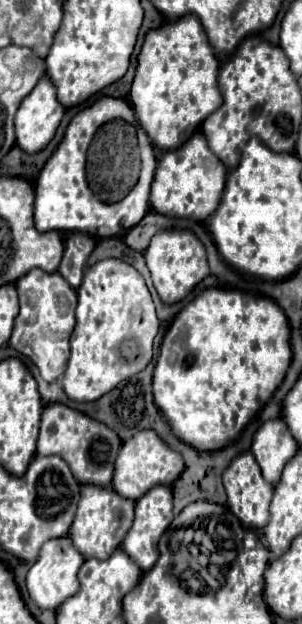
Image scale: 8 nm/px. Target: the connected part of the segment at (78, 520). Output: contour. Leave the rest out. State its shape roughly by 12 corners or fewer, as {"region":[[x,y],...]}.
{"region":[[82,484],[68,536],[104,560],[132,526],[136,502]]}

